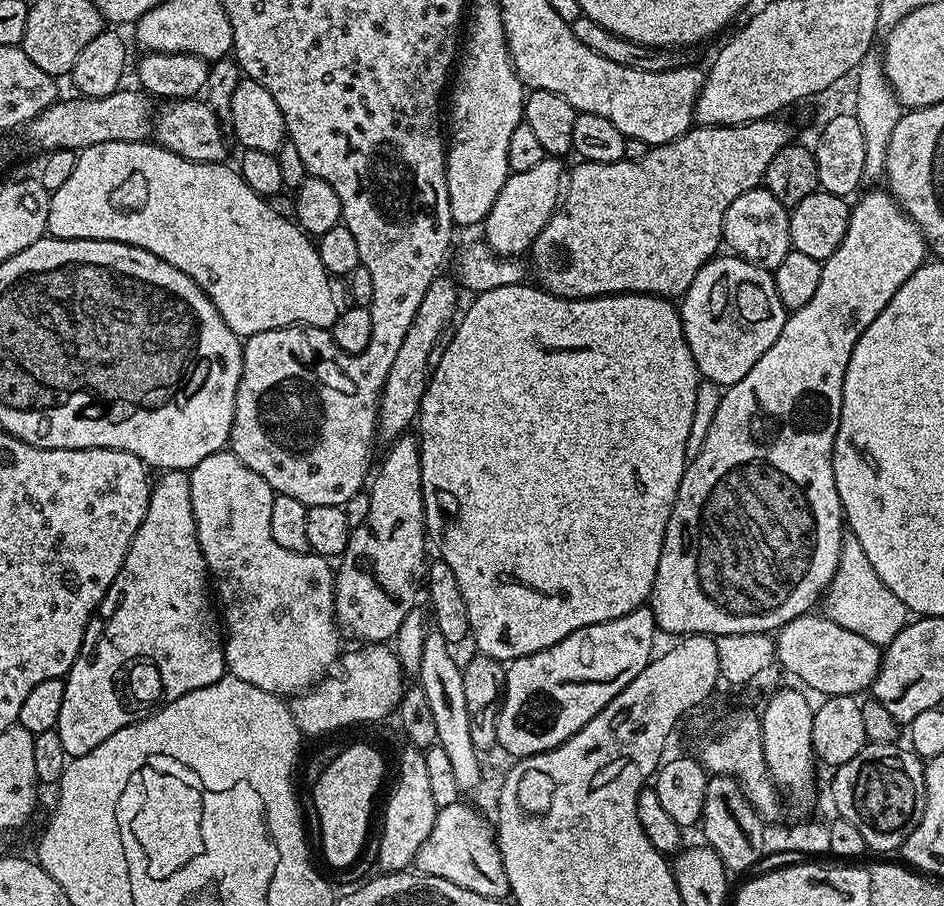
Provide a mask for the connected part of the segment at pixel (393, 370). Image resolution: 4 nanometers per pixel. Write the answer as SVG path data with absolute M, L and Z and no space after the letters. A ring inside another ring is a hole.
M444 274L437 275L436 280L430 282L430 290L426 290L426 295L422 297L422 306L418 306L418 314L414 314L414 322L410 322L410 330L406 330L406 338L402 338L398 358L394 358L394 366L390 366L390 374L386 374L386 382L380 395L378 432L383 439L385 436L385 441L399 440L411 429L408 428L411 424L413 427L417 423L420 403L428 385L430 365L441 343L440 335L443 334L444 327L448 323L451 325L457 315L456 290L458 291L458 284L455 279L447 280ZM436 343L438 343L437 348ZM432 351L434 351L433 356Z

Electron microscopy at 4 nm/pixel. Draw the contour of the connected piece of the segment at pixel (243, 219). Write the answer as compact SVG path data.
M135 140L134 142L102 142L83 149L77 155L74 171L70 178L59 186L56 192L51 193L48 202L48 231L49 237L58 240L109 240L110 242L122 242L135 248L146 250L162 262L170 262L170 266L178 266L182 274L186 274L199 286L214 302L218 314L222 314L222 322L234 330L234 334L241 338L247 338L258 334L262 330L274 330L275 328L291 328L293 326L307 326L309 328L331 329L336 320L338 305L332 301L332 288L327 270L322 266L322 258L318 254L316 244L310 239L307 232L299 224L288 220L280 212L271 208L269 201L259 196L240 176L235 167L228 168L223 164L199 164L193 160L182 158L162 145L155 142Z

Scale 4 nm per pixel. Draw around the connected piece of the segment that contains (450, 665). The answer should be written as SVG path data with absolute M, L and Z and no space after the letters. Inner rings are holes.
M428 630L422 645L421 668L418 675L418 685L425 691L427 705L434 716L437 731L436 743L446 750L454 769L454 778L458 781L461 793L468 794L471 788L476 788L483 778L480 769L481 757L478 755L474 742L470 739L470 714L466 710L466 686L464 685L464 670L461 661L452 657L453 649L435 630Z

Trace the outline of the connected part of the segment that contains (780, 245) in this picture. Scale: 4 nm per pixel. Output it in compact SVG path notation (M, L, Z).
M761 186L746 190L746 194L738 194L734 202L726 210L724 219L724 239L723 243L728 244L733 253L749 260L751 264L756 264L760 268L775 270L778 262L786 258L788 252L793 251L790 242L790 218L789 209L774 194L770 194L768 189Z

